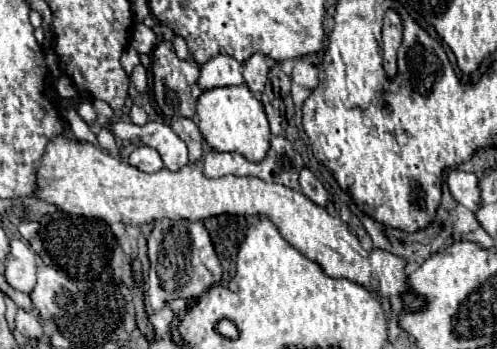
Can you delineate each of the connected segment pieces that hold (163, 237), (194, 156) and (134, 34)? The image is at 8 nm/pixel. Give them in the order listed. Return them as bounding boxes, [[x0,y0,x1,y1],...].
[[147,219,221,311],[171,117,203,163],[131,27,157,53]]

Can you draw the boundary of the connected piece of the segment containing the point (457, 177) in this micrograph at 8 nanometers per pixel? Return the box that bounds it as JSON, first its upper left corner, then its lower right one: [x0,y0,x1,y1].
[447,171,481,211]

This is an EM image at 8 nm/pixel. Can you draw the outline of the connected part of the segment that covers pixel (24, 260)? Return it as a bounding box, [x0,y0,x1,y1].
[5,243,35,293]

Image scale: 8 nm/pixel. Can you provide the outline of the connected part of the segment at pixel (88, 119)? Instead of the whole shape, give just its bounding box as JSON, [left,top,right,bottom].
[77,101,97,125]

